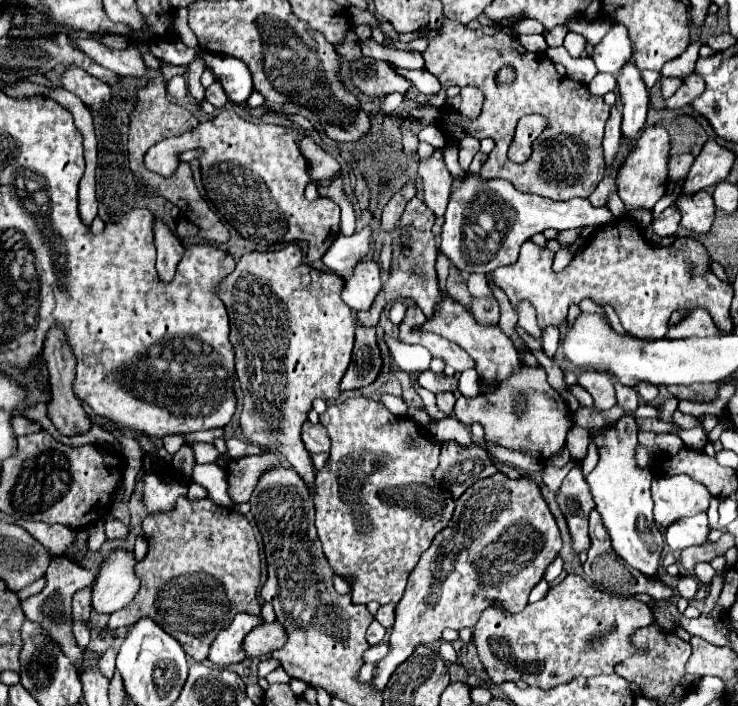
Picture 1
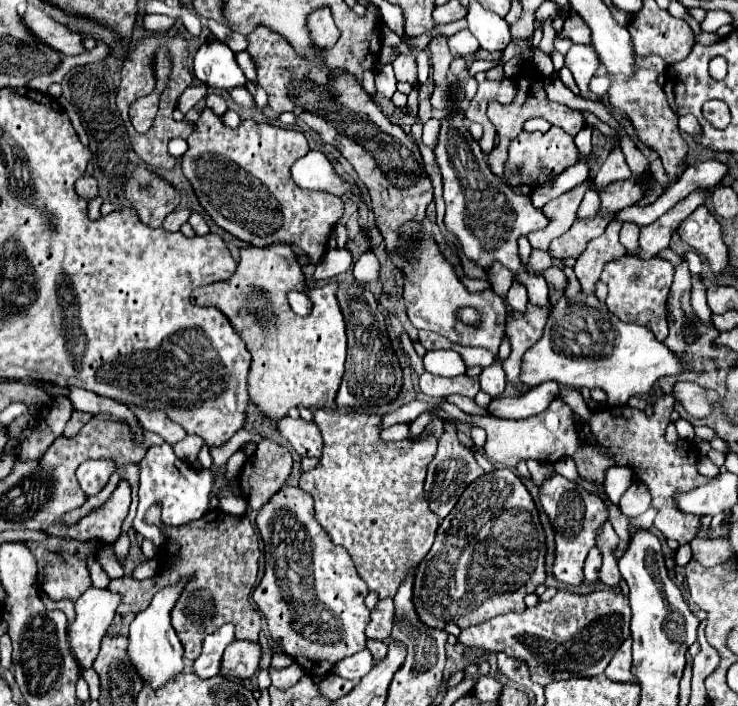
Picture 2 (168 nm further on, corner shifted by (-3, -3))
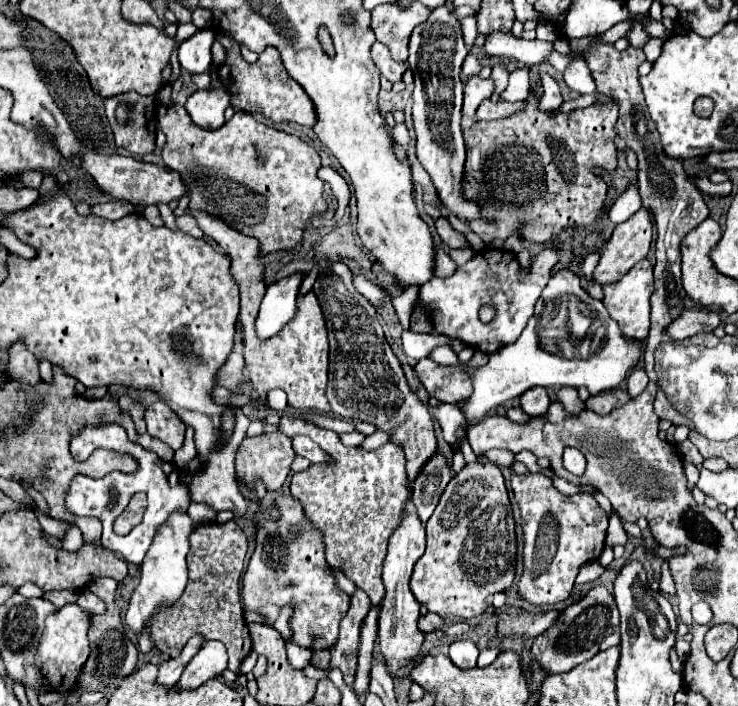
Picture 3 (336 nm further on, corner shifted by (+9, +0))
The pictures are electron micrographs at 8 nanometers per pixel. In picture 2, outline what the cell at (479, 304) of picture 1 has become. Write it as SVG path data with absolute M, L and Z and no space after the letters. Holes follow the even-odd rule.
M462 277L462 283L464 283L464 287L466 287L470 293L482 293L482 291L486 291L486 289L492 289L488 281L476 281L476 279Z

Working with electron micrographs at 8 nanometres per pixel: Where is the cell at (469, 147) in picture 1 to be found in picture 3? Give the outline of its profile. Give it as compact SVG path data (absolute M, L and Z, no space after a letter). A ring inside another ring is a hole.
M480 76L466 78L462 114L464 116L474 116L480 102L486 100L488 96L492 96L492 92L494 92L494 80L492 78L480 78Z

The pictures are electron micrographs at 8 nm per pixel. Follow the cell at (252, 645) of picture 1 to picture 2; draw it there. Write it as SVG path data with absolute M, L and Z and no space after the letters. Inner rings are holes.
M234 641L224 651L224 665L220 669L222 675L230 673L240 679L252 677L260 667L262 645L260 641Z

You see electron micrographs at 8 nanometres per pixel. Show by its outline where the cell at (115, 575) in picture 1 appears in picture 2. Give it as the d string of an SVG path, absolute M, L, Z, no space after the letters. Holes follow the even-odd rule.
M90 587L76 601L76 621L68 625L68 633L70 645L84 669L88 669L96 659L100 641L106 635L120 603L122 595L98 587Z

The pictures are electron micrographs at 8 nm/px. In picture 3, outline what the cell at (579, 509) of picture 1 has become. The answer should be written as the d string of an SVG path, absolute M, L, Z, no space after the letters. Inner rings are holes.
M508 466L508 470L512 474L510 480L514 500L520 506L524 530L524 572L518 580L518 594L534 606L558 604L570 596L580 566L598 560L598 556L602 554L608 516L598 506L594 496L564 496L552 486L552 480L546 474L538 472L518 476L512 466Z

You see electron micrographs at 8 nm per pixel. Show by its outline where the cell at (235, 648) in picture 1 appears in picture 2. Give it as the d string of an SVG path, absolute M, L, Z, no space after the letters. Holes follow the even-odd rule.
M222 625L218 631L210 633L204 639L202 645L202 653L200 657L194 661L194 673L200 675L202 679L206 677L214 677L220 673L220 665L222 665L222 653L224 649L234 641L234 625Z

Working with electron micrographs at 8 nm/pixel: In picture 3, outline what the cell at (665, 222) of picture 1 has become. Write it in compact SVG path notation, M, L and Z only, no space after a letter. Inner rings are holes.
M640 208L626 222L618 224L600 252L600 262L592 272L600 286L618 282L636 262L646 258L652 242L652 214Z

